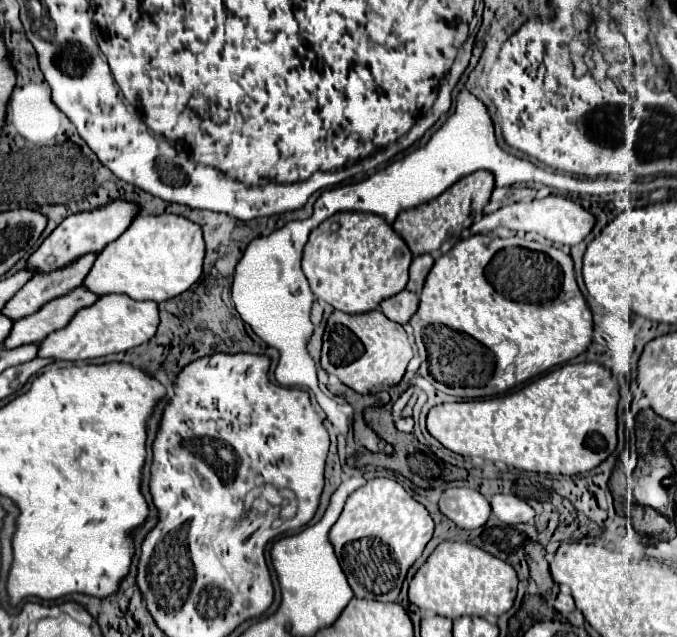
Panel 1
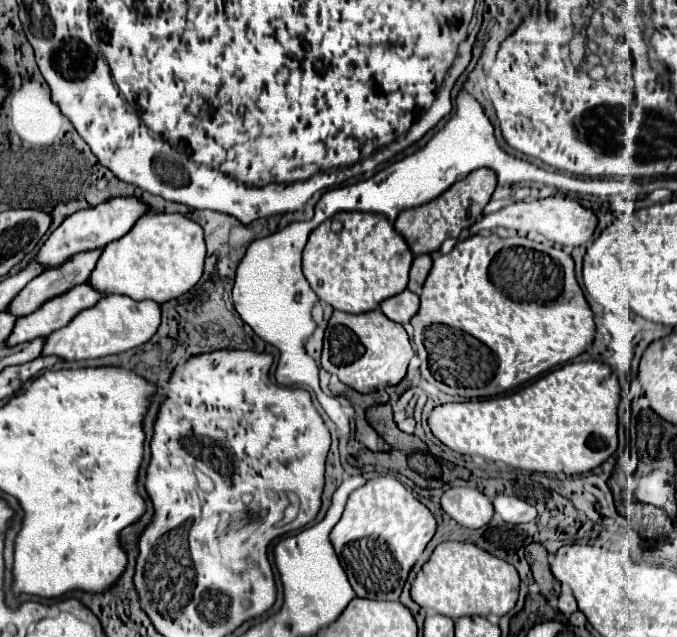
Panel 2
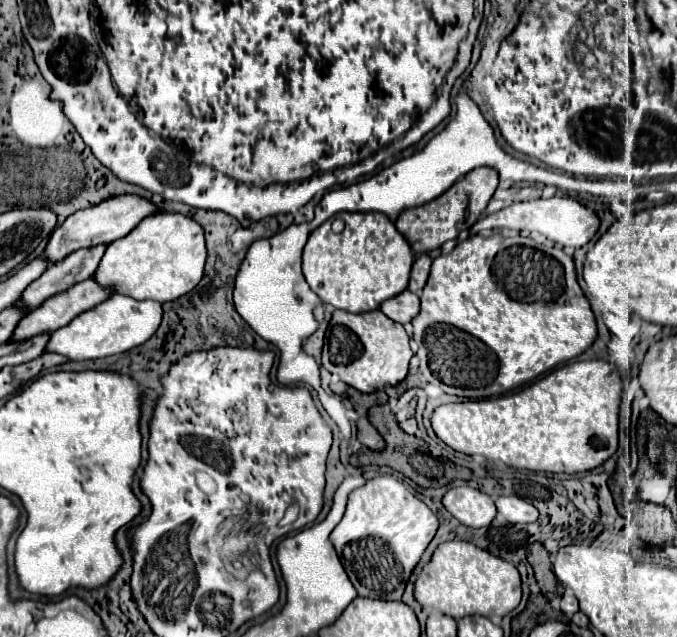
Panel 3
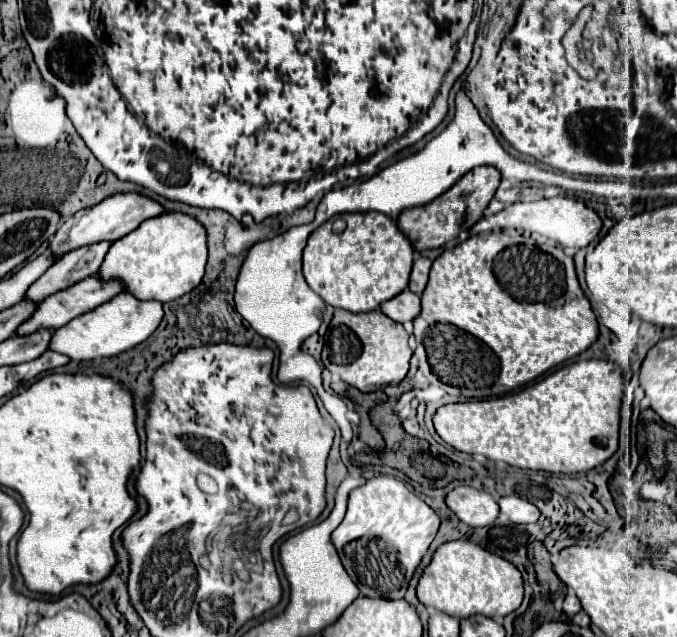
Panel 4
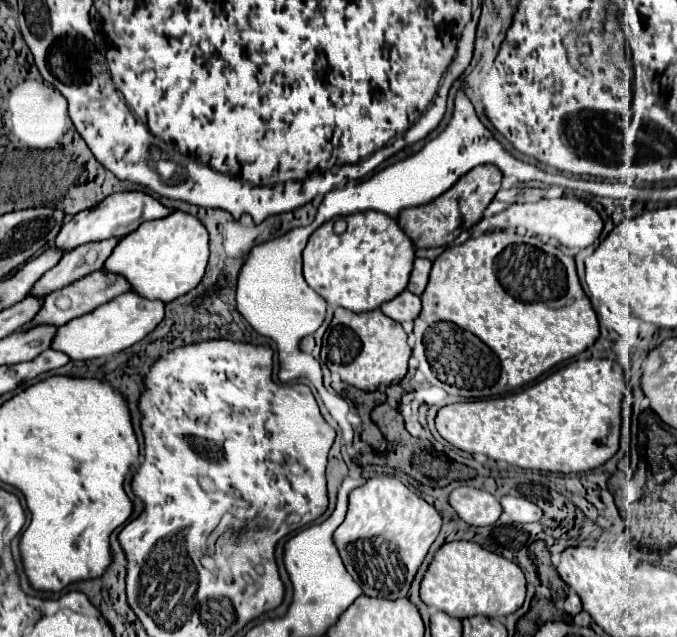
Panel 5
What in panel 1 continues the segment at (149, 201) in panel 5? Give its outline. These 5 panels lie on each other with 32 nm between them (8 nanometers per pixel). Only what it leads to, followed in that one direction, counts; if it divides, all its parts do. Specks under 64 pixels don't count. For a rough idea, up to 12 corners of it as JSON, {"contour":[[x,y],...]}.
{"contour":[[128,200],[68,216],[28,258],[44,274],[120,238]]}

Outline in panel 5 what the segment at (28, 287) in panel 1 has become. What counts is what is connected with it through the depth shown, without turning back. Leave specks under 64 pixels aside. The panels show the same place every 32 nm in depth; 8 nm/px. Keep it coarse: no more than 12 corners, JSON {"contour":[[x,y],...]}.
{"contour":[[120,238],[82,244],[34,284],[46,296],[100,270]]}

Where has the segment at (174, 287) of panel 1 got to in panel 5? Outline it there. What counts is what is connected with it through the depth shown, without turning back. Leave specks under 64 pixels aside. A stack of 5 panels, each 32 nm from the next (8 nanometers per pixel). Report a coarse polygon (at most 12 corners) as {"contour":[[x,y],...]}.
{"contour":[[186,212],[140,224],[104,270],[150,300],[196,288],[210,256]]}

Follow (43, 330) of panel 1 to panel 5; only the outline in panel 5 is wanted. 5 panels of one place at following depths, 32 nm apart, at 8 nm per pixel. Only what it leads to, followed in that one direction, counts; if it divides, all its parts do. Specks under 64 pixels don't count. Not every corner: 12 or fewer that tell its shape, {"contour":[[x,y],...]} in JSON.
{"contour":[[106,270],[44,298],[32,324],[62,326],[112,298],[130,282]]}

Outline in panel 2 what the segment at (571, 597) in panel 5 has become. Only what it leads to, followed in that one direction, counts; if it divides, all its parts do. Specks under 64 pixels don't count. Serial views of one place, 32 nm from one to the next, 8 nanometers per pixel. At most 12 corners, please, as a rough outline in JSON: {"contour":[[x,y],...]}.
{"contour":[[568,586],[562,588],[558,608],[566,618],[578,610]]}

